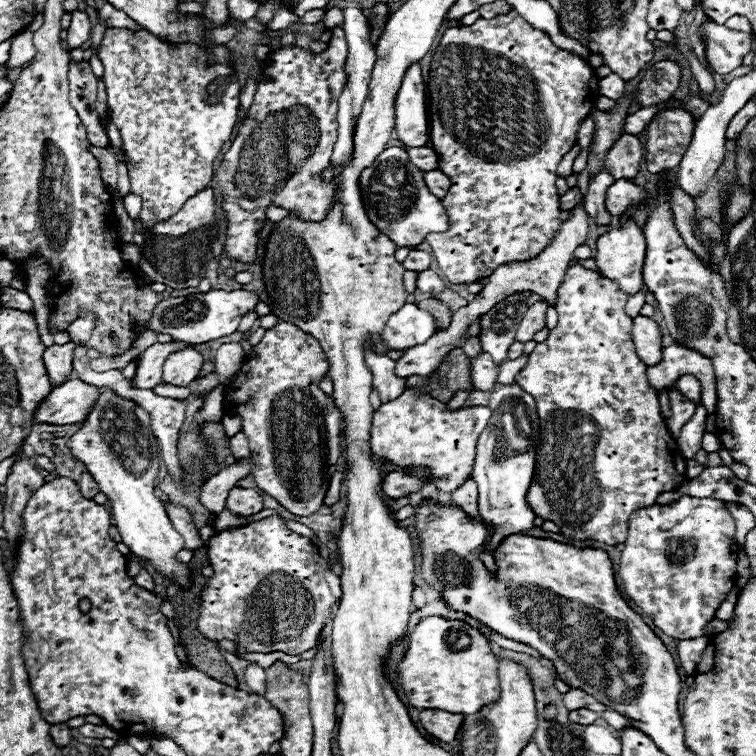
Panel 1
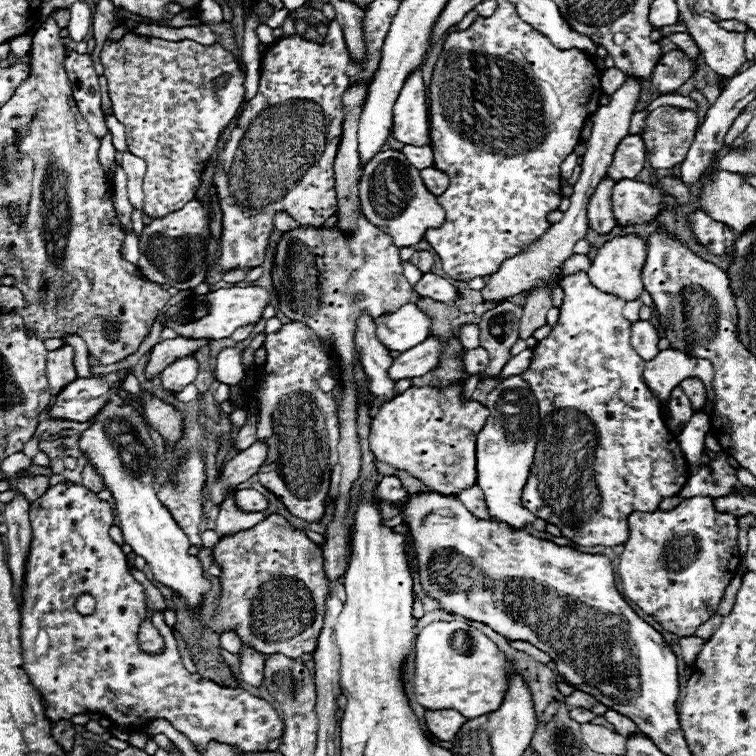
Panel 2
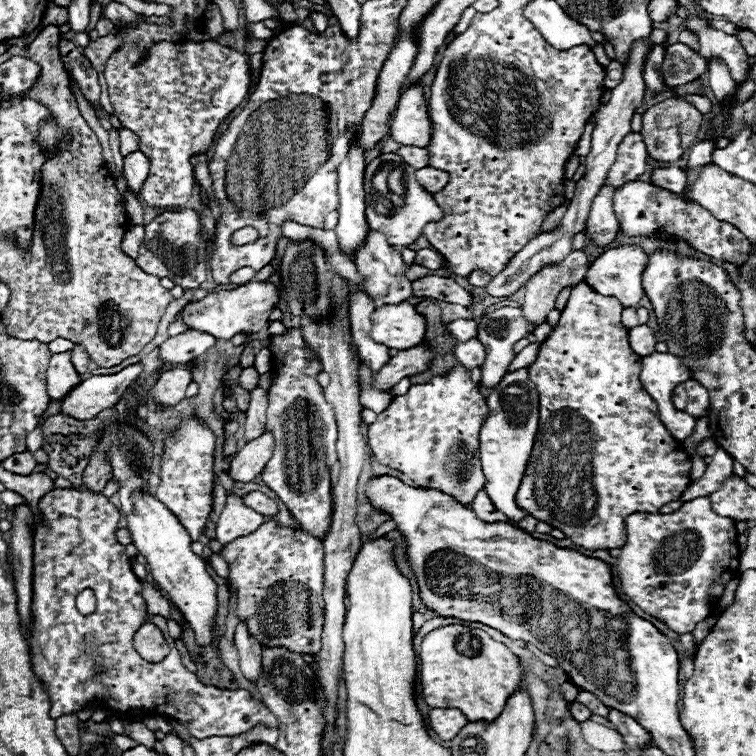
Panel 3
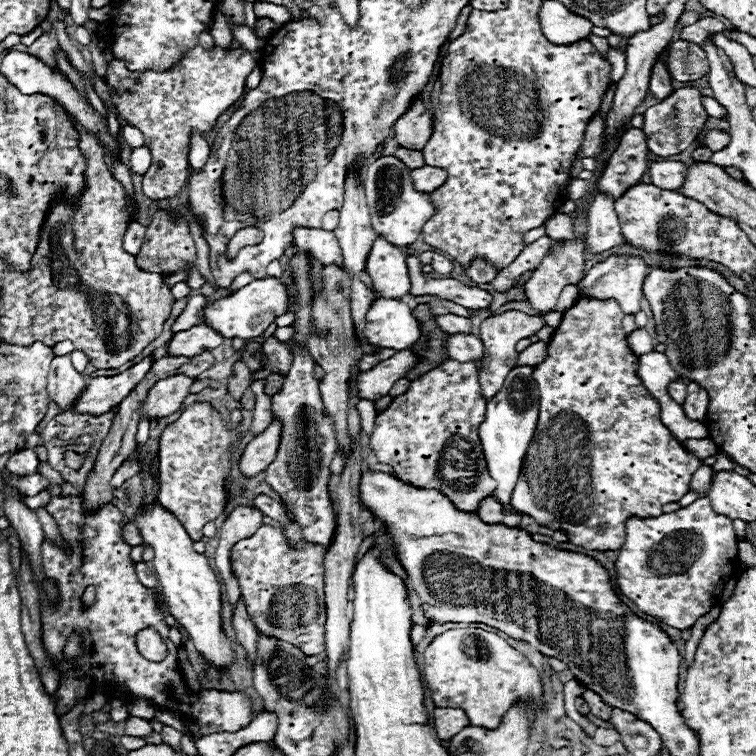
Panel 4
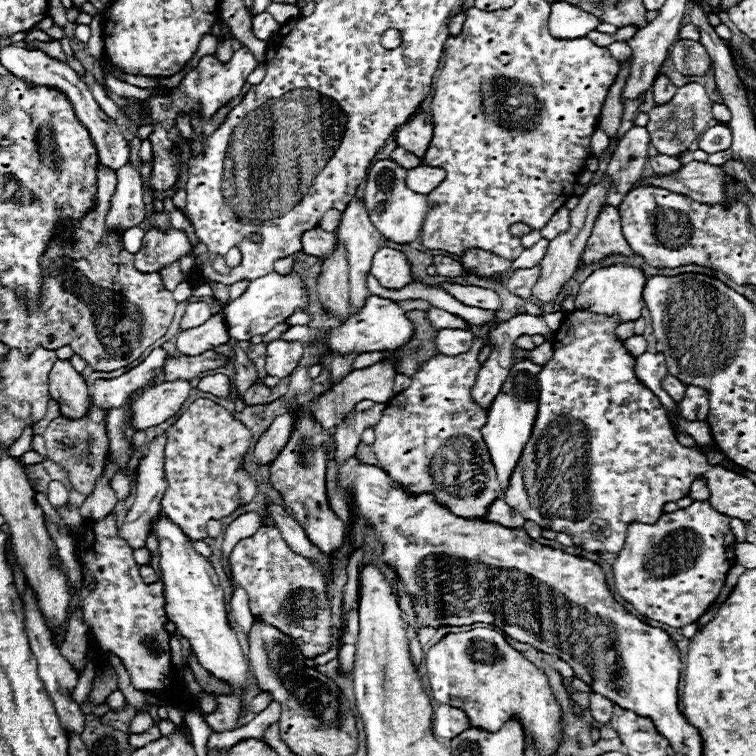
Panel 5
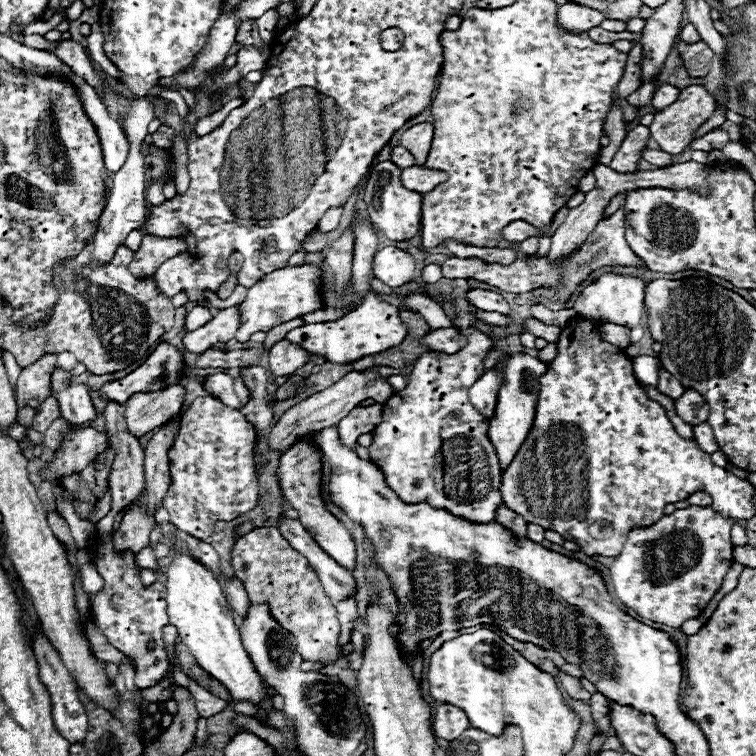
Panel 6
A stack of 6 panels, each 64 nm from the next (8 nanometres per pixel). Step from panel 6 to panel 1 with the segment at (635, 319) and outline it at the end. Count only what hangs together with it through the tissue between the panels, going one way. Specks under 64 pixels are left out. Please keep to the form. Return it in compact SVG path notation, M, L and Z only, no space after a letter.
M622 216L616 228L606 230L596 240L596 256L594 256L596 266L602 270L606 278L616 280L626 294L636 294L644 286L644 280L642 280L644 256L646 256L646 238L644 238L644 232L636 226L632 216Z

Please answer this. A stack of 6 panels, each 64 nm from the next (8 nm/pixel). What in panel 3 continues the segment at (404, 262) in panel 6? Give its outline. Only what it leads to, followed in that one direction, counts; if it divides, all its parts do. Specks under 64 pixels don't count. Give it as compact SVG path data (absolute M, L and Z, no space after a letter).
M368 230L368 236L366 236L366 242L362 246L356 248L356 252L352 256L348 256L354 266L356 266L356 272L364 278L364 282L360 284L352 284L350 280L346 280L346 288L348 288L348 308L352 304L352 292L354 290L362 290L366 292L372 300L374 300L374 306L376 308L382 308L386 304L402 304L406 302L410 296L412 296L412 286L410 286L410 280L404 276L404 270L406 270L406 264L400 256L400 250L396 246L390 246L384 238L382 232L378 230Z

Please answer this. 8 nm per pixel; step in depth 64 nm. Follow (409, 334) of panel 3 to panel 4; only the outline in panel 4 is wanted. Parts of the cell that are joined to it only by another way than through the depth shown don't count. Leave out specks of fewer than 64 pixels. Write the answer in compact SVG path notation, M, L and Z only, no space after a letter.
M382 298L368 310L364 336L372 346L406 350L422 338L422 324L406 304Z

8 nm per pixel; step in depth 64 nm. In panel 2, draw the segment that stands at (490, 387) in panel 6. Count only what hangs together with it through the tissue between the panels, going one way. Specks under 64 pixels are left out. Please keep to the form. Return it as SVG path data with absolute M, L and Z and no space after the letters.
M508 300L500 302L496 308L482 314L480 342L490 356L486 368L488 378L498 378L504 364L510 360L510 348L518 340L518 322L522 316L522 306Z

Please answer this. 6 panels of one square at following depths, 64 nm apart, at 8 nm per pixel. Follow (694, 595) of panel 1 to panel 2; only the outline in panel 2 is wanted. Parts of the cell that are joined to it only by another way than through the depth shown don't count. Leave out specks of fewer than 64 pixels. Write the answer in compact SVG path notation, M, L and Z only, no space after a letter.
M696 496L674 510L632 512L628 528L630 536L618 564L622 592L664 630L680 638L694 636L698 626L716 614L726 586L738 574L738 520L718 512L712 498Z

